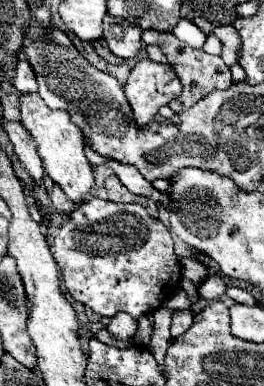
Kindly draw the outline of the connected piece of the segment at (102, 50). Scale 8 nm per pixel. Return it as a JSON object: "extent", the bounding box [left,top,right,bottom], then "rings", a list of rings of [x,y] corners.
{"extent":[93,40,123,65],"rings":[[[96,40],[93,43],[94,48],[98,52],[98,54],[100,54],[100,56],[104,58],[109,64],[118,65],[123,61],[123,59],[113,55],[109,51],[108,46],[105,44],[105,42]]]}

